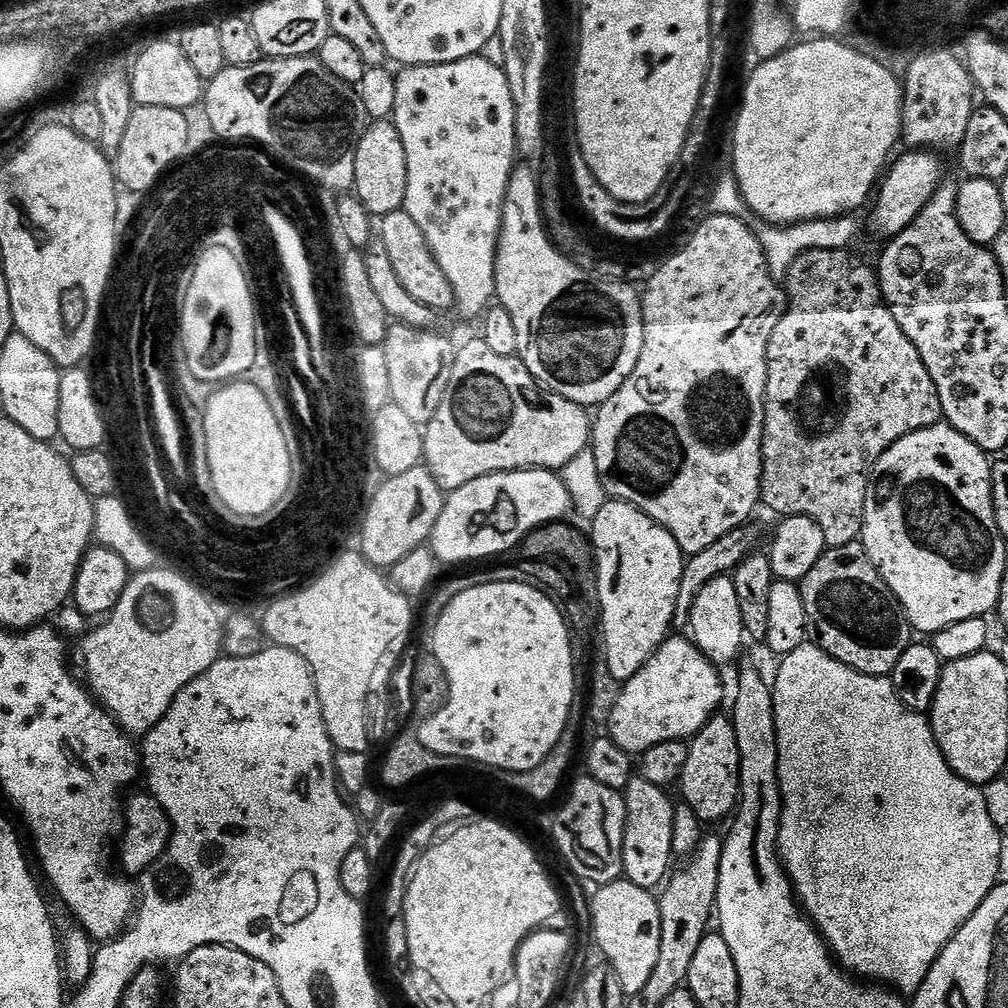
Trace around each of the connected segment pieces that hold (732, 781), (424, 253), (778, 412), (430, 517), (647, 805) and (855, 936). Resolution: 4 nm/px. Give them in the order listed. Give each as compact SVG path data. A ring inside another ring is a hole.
M717 714L702 726L702 730L692 737L688 744L688 757L686 766L682 770L678 781L678 789L682 795L683 803L692 807L694 814L701 822L708 820L724 820L735 813L740 799L740 755L738 754L738 738L734 734L734 726L727 715Z
M401 210L379 217L378 239L386 246L386 254L390 254L394 274L398 274L402 287L417 302L422 302L427 308L437 310L451 309L455 305L454 290L450 286L446 274L442 274L442 266L438 266L422 230L418 230L418 222L414 222L414 218L410 218L408 212Z
M819 248L800 255L790 266L786 277L786 307L784 317L774 326L774 334L770 334L768 347L768 381L766 382L766 402L764 403L764 445L762 458L762 482L760 483L760 499L763 507L777 512L777 517L805 516L818 526L822 526L822 535L826 537L828 548L837 548L847 544L855 544L860 540L860 531L864 525L864 507L868 493L868 480L872 477L874 466L894 442L918 430L926 430L930 426L941 423L944 411L938 398L938 390L934 386L934 378L930 378L930 370L926 370L926 362L922 362L922 354L914 350L914 342L902 334L902 326L894 322L894 314L890 314L884 295L880 289L880 277L875 267L868 268L864 260L851 256L848 250L839 248Z
M421 466L406 470L406 474L387 477L378 494L367 501L368 510L366 508L362 516L364 559L381 570L388 570L393 564L406 558L406 554L421 547L431 537L438 522L438 514L442 514L444 509L445 499L444 489L427 467Z
M633 778L623 794L626 802L624 876L634 886L642 886L649 890L659 889L667 881L674 864L674 800L668 797L669 793L665 789L654 786L654 782L646 782L642 778Z
M806 642L802 646L798 646L798 650L794 650L789 656L783 657L779 663L780 669L776 672L776 680L773 679L771 681L771 686L774 718L776 719L776 741L778 742L778 779L780 779L780 842L778 845L780 863L784 865L784 872L788 875L790 883L792 883L792 890L796 894L796 899L801 909L806 913L808 919L815 924L821 936L824 937L825 944L828 945L832 955L836 957L837 964L841 968L857 978L863 978L865 981L879 982L881 985L887 986L897 993L914 994L922 986L926 974L930 974L930 966L934 966L938 954L942 954L942 950L950 942L950 938L954 938L954 934L958 934L960 927L972 917L974 910L978 910L978 906L982 906L984 899L988 897L1001 879L1000 859L1004 856L1004 840L1000 837L1003 836L1001 829L996 828L994 822L990 822L990 810L986 810L986 798L983 791L977 785L966 782L946 762L946 758L942 754L942 750L932 733L929 717L908 709L898 698L898 694L894 690L889 677L862 674L858 670L854 670L834 658L830 658L830 654L823 652L815 642Z

